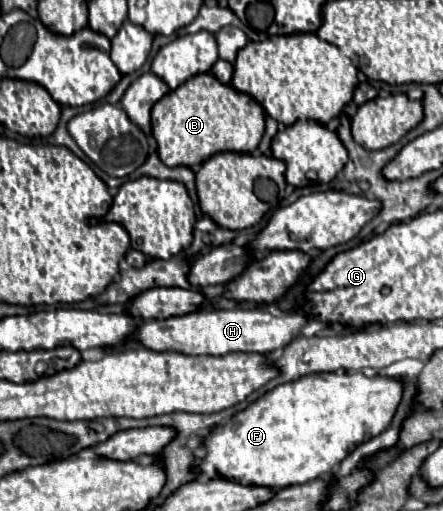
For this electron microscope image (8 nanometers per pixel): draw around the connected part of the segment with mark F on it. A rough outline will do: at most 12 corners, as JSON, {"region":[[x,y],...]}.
{"region":[[286,382],[204,438],[202,474],[286,488],[380,436],[404,382]]}

